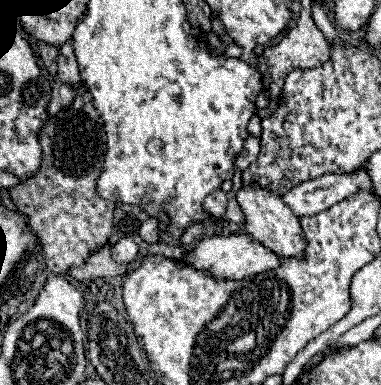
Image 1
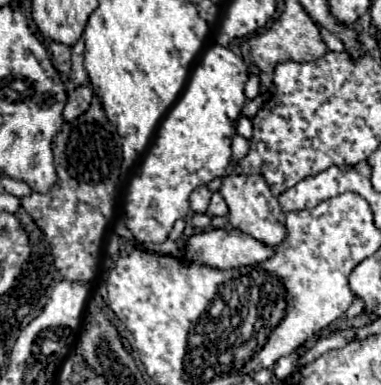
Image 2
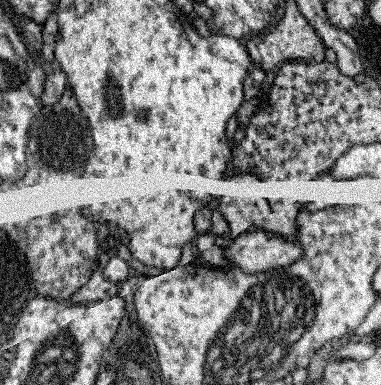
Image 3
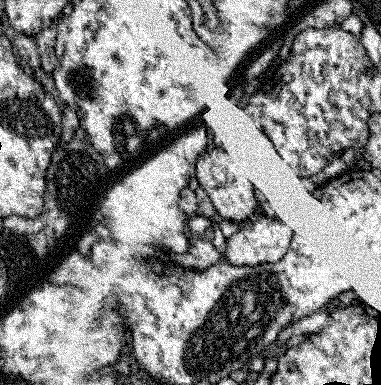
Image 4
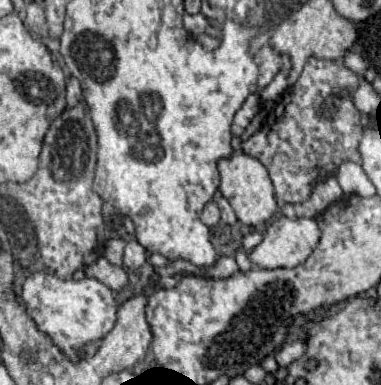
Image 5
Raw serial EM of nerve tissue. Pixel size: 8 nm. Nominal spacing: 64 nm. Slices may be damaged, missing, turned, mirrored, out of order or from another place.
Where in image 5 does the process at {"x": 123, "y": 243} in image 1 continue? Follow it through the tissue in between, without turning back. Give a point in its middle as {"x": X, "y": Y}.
{"x": 135, "y": 254}

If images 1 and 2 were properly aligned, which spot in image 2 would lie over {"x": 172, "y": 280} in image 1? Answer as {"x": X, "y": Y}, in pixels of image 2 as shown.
{"x": 158, "y": 273}

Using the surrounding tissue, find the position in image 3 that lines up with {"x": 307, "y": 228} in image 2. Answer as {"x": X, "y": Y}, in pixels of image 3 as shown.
{"x": 327, "y": 230}

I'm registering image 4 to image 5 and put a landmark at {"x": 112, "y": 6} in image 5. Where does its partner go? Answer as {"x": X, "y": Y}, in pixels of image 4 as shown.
{"x": 103, "y": 29}

